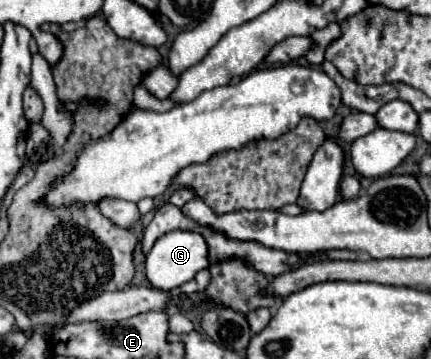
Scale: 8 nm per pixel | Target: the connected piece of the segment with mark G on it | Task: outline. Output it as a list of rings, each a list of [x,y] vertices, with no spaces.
[[[171,231],[169,235],[157,239],[151,253],[147,255],[145,267],[147,267],[147,279],[155,289],[173,291],[183,283],[191,281],[197,275],[197,271],[209,267],[205,239],[199,233],[191,233],[191,231]]]

